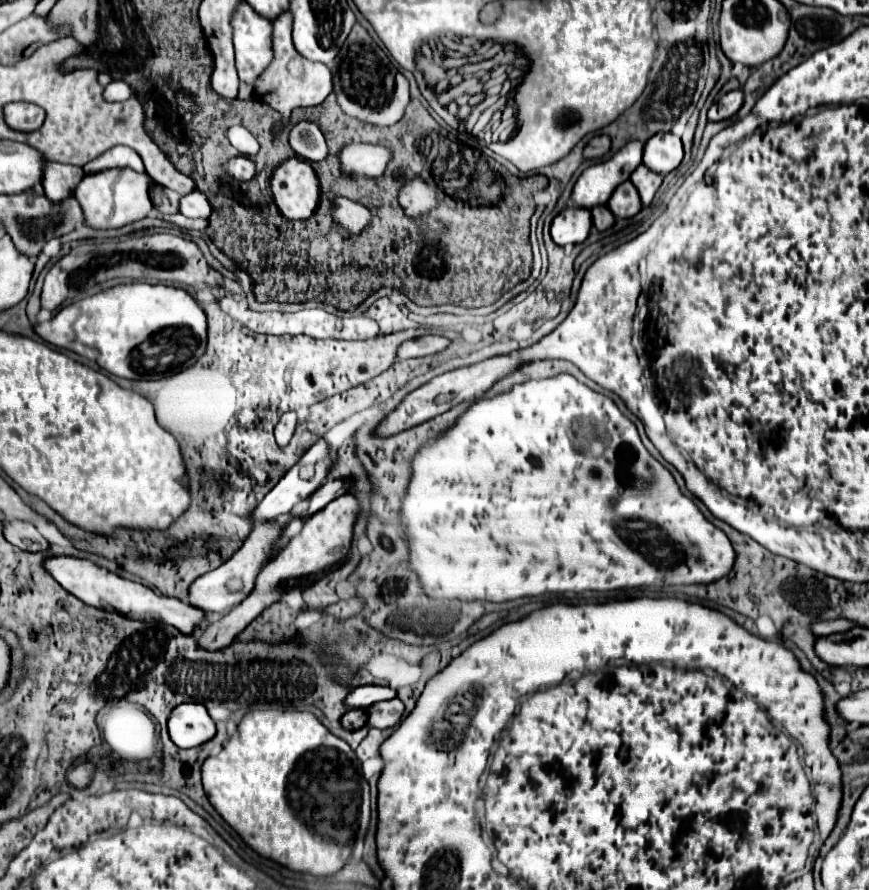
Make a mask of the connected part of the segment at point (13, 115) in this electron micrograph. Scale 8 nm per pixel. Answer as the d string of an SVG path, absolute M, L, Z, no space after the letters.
M8 103L4 107L3 114L6 125L16 131L32 132L44 121L44 111L32 103Z

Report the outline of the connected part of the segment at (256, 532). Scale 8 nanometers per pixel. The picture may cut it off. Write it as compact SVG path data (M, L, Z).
M270 521L270 525L256 525L252 529L252 533L248 535L248 539L244 541L244 545L218 569L198 577L190 589L188 589L188 603L192 607L204 609L204 611L214 611L214 613L224 613L234 609L236 605L240 605L246 595L250 593L250 589L254 587L254 577L258 575L258 569L262 569L262 563L268 559L266 549L282 535L282 527L278 527L274 521Z

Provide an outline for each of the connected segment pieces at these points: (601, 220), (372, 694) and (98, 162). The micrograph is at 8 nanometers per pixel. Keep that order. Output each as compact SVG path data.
M600 205L600 207L594 207L590 209L592 211L592 221L594 221L594 227L598 231L606 231L614 225L614 215L610 213L610 209L606 205Z
M358 685L352 689L352 693L348 695L348 707L350 709L368 709L370 705L378 703L378 701L388 701L394 699L396 691L390 687L382 687L382 685Z
M115 146L85 165L85 173L93 174L105 169L130 167L144 173L142 159L127 146Z

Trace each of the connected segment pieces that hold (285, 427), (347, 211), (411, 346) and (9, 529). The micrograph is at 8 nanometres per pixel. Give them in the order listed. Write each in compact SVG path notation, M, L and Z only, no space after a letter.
M292 411L290 413L284 413L280 417L280 421L278 421L278 425L274 427L276 443L280 447L284 447L284 445L290 443L292 435L294 435L294 427L296 427L296 413L292 413Z
M336 197L332 203L332 219L342 225L350 237L358 237L370 223L370 217L370 211L362 203L350 201L346 197Z
M424 335L418 339L410 339L400 345L398 359L412 359L412 357L426 357L444 351L450 345L450 341L442 335Z
M6 521L4 523L4 533L6 533L6 539L24 549L24 551L30 551L30 553L40 553L40 551L48 551L50 549L50 543L48 539L42 537L42 533L32 525L32 523L26 523L26 521Z

